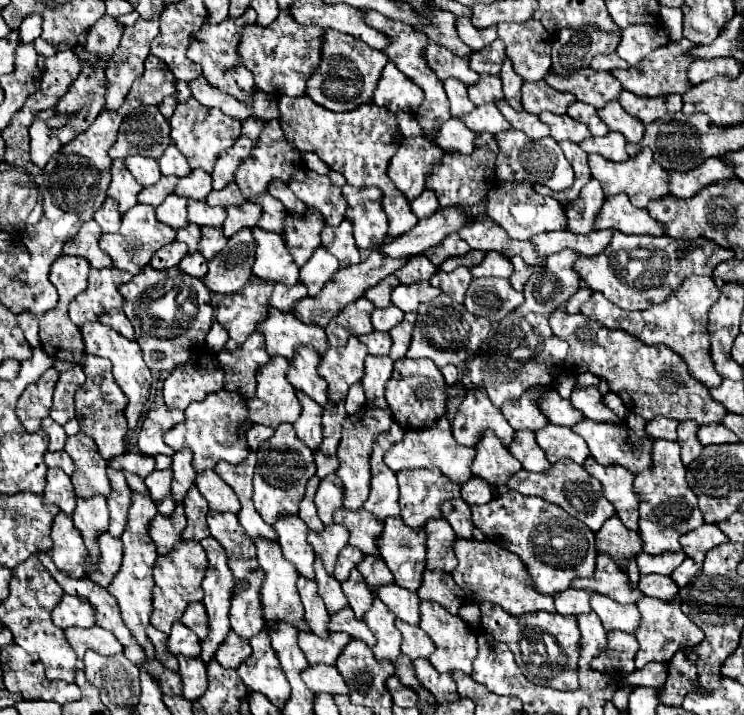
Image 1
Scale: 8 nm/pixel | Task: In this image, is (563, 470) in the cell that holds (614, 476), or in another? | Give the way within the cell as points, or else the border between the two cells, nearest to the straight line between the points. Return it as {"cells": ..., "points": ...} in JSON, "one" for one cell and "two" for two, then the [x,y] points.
{"cells":"two","points":[[583,465],[584,469],[594,476],[594,479],[600,481],[604,497],[612,503],[616,514]]}

